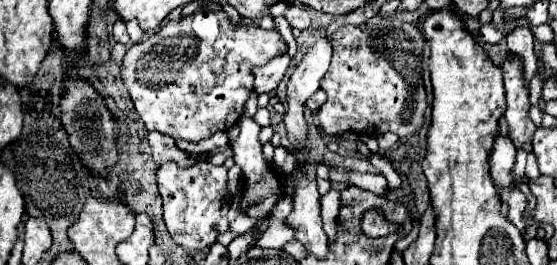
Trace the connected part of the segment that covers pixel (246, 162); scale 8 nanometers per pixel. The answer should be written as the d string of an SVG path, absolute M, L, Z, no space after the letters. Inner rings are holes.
M243 116L239 120L239 128L241 128L241 134L237 136L235 142L231 142L231 148L233 148L233 160L243 170L243 176L245 176L245 190L243 190L243 202L241 202L241 206L243 206L243 212L249 214L251 218L265 220L265 218L271 216L277 200L283 196L283 190L281 190L277 172L263 158L261 144L257 140L261 126L253 118Z

